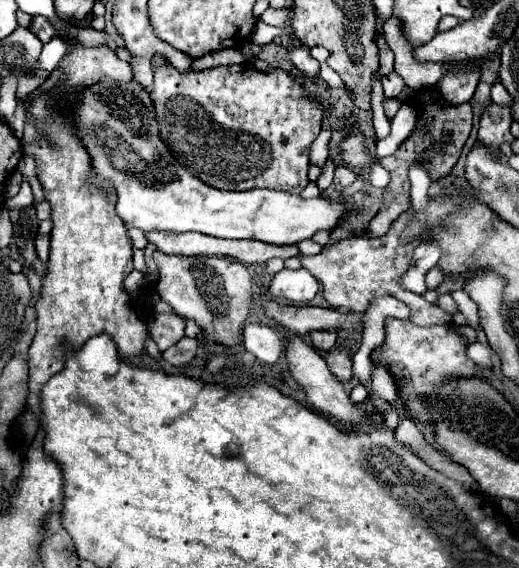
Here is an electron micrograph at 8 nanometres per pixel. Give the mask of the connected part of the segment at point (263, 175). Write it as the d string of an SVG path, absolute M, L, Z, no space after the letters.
M170 63L156 67L154 69L154 89L150 91L154 109L156 109L156 119L160 123L160 139L168 145L170 153L200 181L204 181L210 187L222 189L222 191L248 191L254 187L264 187L264 189L278 189L278 191L288 191L294 195L300 195L300 191L308 185L308 167L310 167L310 145L320 133L320 123L324 117L320 101L312 99L306 95L306 89L300 79L290 75L284 69L274 69L272 73L264 73L256 69L252 63L242 63L242 65L226 65L226 67L212 67L204 71L188 71L188 73L178 73Z

